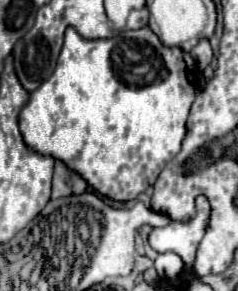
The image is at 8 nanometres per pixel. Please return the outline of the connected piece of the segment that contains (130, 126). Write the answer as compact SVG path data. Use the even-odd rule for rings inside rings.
M144 26L140 30L124 30L118 36L108 38L108 40L84 40L74 28L70 28L70 30L66 30L66 38L64 38L64 46L62 46L56 70L52 72L52 76L46 82L42 82L42 86L38 90L34 90L30 94L28 104L20 112L20 132L22 132L26 146L32 152L62 160L70 170L80 174L88 182L88 186L92 186L98 194L102 194L110 200L116 200L116 202L130 202L130 200L138 198L138 194L142 194L150 186L154 186L162 168L180 152L182 140L188 134L186 120L188 120L188 112L190 112L190 106L194 100L194 92L196 92L196 76L194 76L192 58L184 50L164 46L148 26Z

